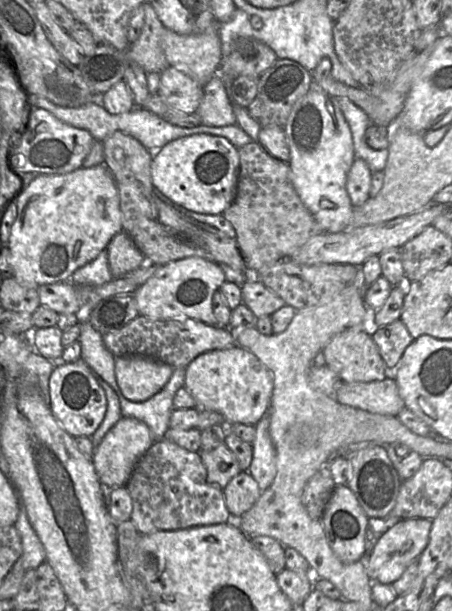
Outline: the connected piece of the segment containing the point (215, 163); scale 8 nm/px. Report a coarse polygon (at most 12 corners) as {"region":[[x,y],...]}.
{"region":[[206,133],[170,141],[153,186],[180,206],[222,214],[233,202],[238,149]]}

